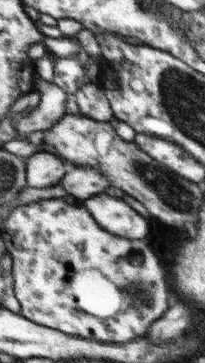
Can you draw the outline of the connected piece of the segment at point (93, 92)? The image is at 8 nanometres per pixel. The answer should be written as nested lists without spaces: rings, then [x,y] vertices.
[[[91,82],[83,86],[76,94],[77,104],[81,113],[99,122],[112,122],[115,110],[108,98],[107,92]]]

